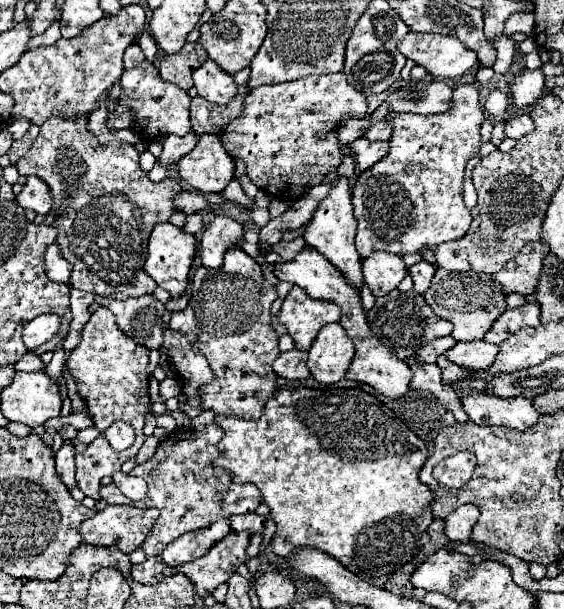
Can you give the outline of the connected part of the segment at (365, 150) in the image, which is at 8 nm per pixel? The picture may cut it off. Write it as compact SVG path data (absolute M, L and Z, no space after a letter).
M362 136L352 142L352 150L356 154L356 172L362 174L364 170L372 168L378 160L382 160L390 152L390 146L388 142L370 142Z

